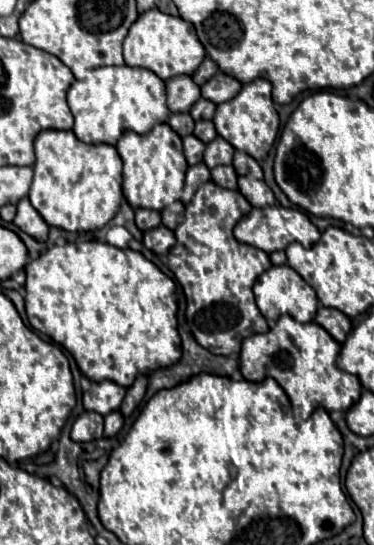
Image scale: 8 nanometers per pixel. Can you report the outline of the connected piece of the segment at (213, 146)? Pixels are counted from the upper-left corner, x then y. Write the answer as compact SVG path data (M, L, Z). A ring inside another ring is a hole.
M217 136L215 140L211 140L205 148L205 158L203 162L209 166L209 168L215 168L219 164L231 164L233 160L233 152L235 148L221 136Z

